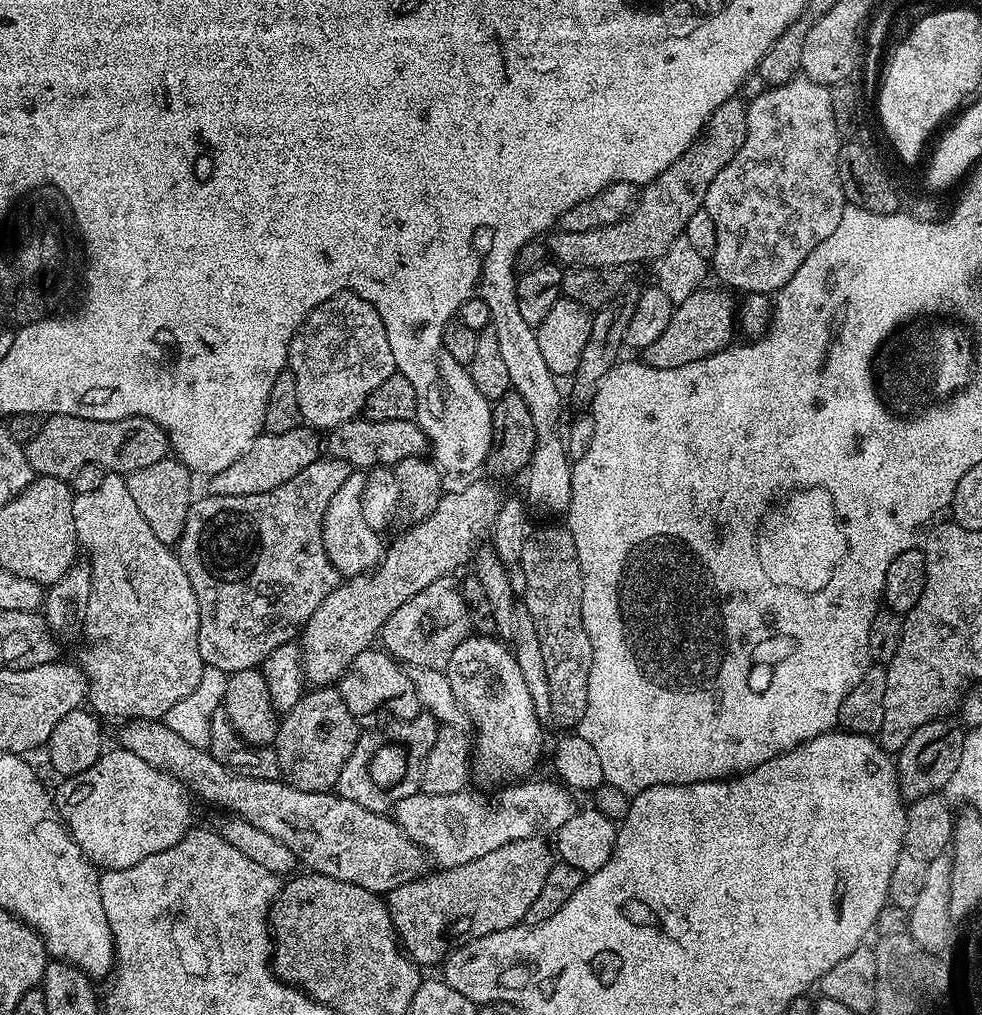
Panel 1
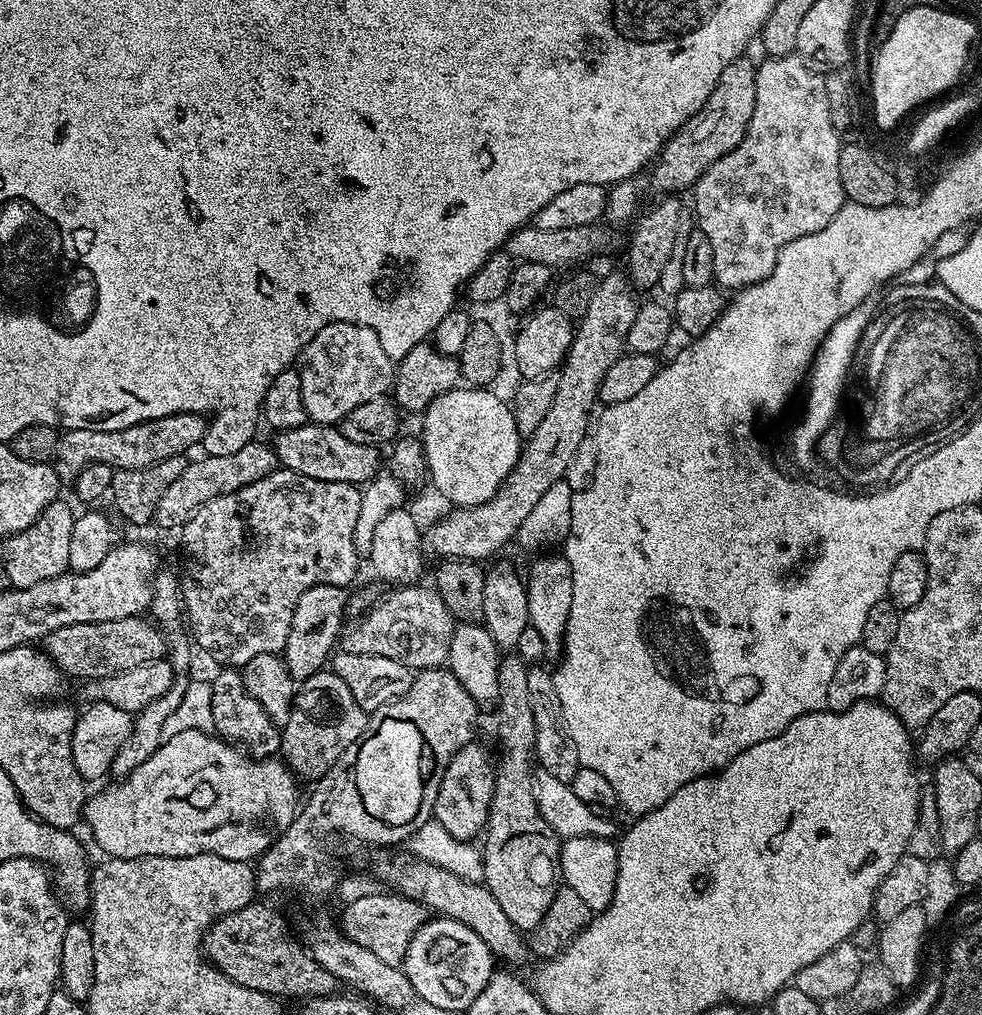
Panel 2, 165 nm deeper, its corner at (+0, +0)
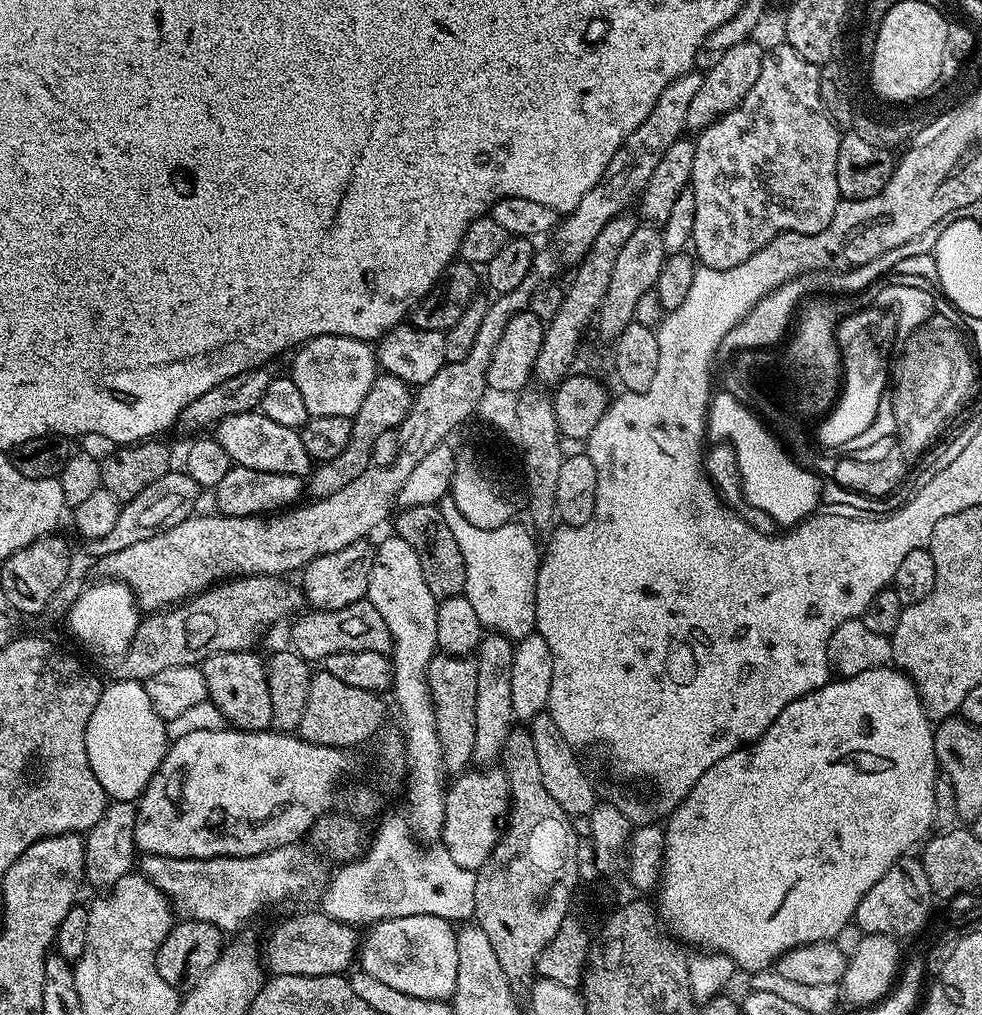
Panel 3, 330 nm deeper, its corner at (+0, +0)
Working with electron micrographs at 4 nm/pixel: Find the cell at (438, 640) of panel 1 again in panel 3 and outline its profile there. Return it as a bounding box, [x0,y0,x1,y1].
[291,598,392,662]

